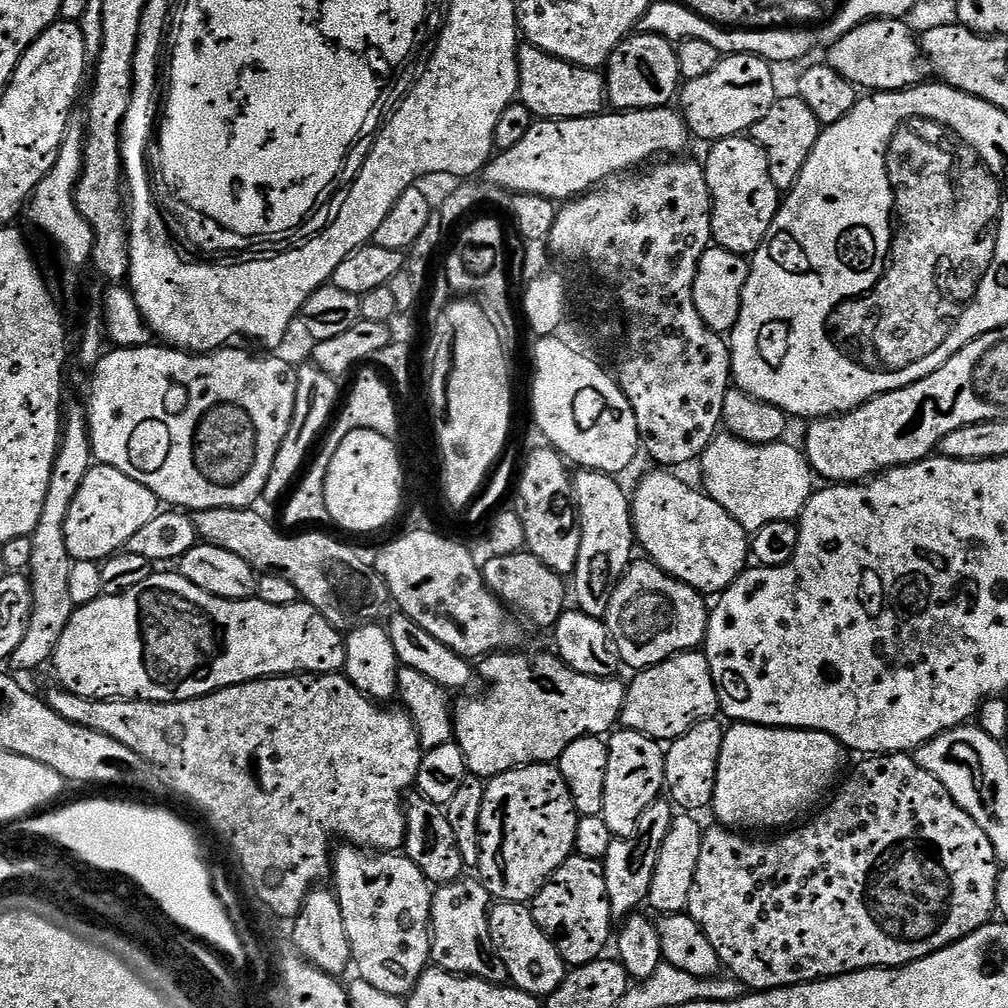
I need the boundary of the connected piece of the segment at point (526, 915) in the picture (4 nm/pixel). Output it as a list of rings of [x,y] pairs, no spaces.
[[[514,902],[493,903],[488,914],[488,925],[492,931],[492,941],[498,950],[498,958],[506,962],[508,978],[513,988],[521,988],[526,994],[546,998],[562,986],[566,975],[566,965],[562,954],[554,942],[534,922],[532,909],[528,904]]]

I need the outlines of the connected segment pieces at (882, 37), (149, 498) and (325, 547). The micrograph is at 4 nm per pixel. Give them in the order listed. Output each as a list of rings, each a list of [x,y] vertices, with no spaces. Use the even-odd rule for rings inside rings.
[[[904,18],[867,20],[865,24],[850,30],[850,34],[830,45],[826,62],[834,70],[838,70],[842,78],[846,78],[856,85],[857,89],[868,94],[900,92],[904,88],[914,88],[922,80],[922,53],[917,33],[912,33],[908,22]]]
[[[96,464],[82,478],[82,487],[74,497],[73,504],[70,505],[70,514],[66,514],[66,550],[70,550],[73,561],[94,560],[103,562],[110,556],[115,556],[117,552],[127,549],[130,538],[150,522],[156,513],[161,511],[161,501],[142,482],[134,482],[134,478],[126,478],[122,470],[114,470],[114,466]]]
[[[211,508],[192,512],[191,518],[197,537],[203,543],[230,550],[230,554],[238,554],[238,558],[255,568],[257,573],[286,578],[286,582],[290,582],[294,590],[300,592],[300,600],[314,606],[314,610],[318,610],[318,614],[322,614],[322,618],[326,618],[326,622],[330,622],[330,626],[337,628],[341,634],[350,633],[364,624],[377,623],[381,619],[379,616],[387,610],[388,604],[390,608],[388,588],[380,573],[369,561],[367,564],[354,549],[347,548],[342,541],[320,532],[324,530],[304,530],[299,534],[283,536],[262,513],[256,511],[252,508]]]

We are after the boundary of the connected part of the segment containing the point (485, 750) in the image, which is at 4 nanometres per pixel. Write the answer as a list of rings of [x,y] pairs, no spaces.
[[[508,650],[503,654],[493,654],[483,657],[478,664],[478,676],[479,679],[481,676],[489,684],[488,693],[485,694],[484,700],[464,700],[460,705],[458,703],[455,705],[454,740],[455,743],[460,745],[462,754],[466,754],[466,766],[471,775],[481,778],[491,778],[501,776],[504,772],[509,772],[515,768],[523,768],[525,764],[552,764],[559,761],[562,750],[566,750],[566,746],[570,746],[570,742],[574,742],[583,736],[607,737],[620,724],[620,715],[622,714],[624,694],[626,691],[625,681],[620,681],[620,678],[599,680],[597,676],[578,674],[578,670],[571,668],[565,660],[560,659],[559,655],[553,654],[551,651],[549,651],[550,653],[524,651]]]

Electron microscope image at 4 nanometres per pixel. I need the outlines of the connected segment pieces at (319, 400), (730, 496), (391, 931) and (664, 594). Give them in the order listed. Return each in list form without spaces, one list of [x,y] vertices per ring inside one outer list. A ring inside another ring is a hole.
[[[305,362],[304,365],[299,365],[296,374],[294,414],[290,418],[286,438],[282,438],[282,442],[278,446],[278,454],[274,458],[274,466],[270,470],[270,478],[264,487],[263,499],[265,501],[276,500],[280,495],[283,497],[297,483],[301,473],[305,471],[314,445],[321,439],[322,433],[329,427],[330,421],[337,411],[336,384],[338,384],[337,377],[326,374],[320,368],[317,368],[315,364]],[[312,443],[314,443],[313,448]],[[308,451],[310,451],[309,456]]]
[[[717,434],[698,461],[704,471],[703,491],[749,534],[762,530],[766,522],[799,521],[812,497],[812,465],[797,445],[788,443],[751,444],[737,436]]]
[[[340,846],[344,848],[335,849],[334,855],[330,860],[330,876],[336,885],[334,891],[338,902],[342,906],[342,922],[346,922],[346,938],[350,938],[350,950],[352,951],[352,964],[357,968],[359,979],[370,982],[370,986],[374,986],[374,990],[382,990],[386,994],[394,994],[395,996],[407,997],[416,988],[417,982],[420,981],[421,974],[424,969],[429,967],[432,958],[432,897],[434,895],[433,885],[429,884],[428,879],[422,874],[422,870],[418,870],[418,866],[414,866],[414,862],[410,862],[410,858],[403,854],[395,852],[382,852],[373,854],[368,850],[361,850],[356,846]]]
[[[647,558],[637,559],[629,564],[628,572],[618,582],[614,594],[610,598],[606,623],[614,646],[618,650],[621,661],[628,664],[632,670],[653,668],[663,660],[671,660],[680,652],[690,652],[699,649],[708,632],[709,605],[704,605],[705,597],[695,588],[676,580],[669,572],[664,572],[658,565]]]

